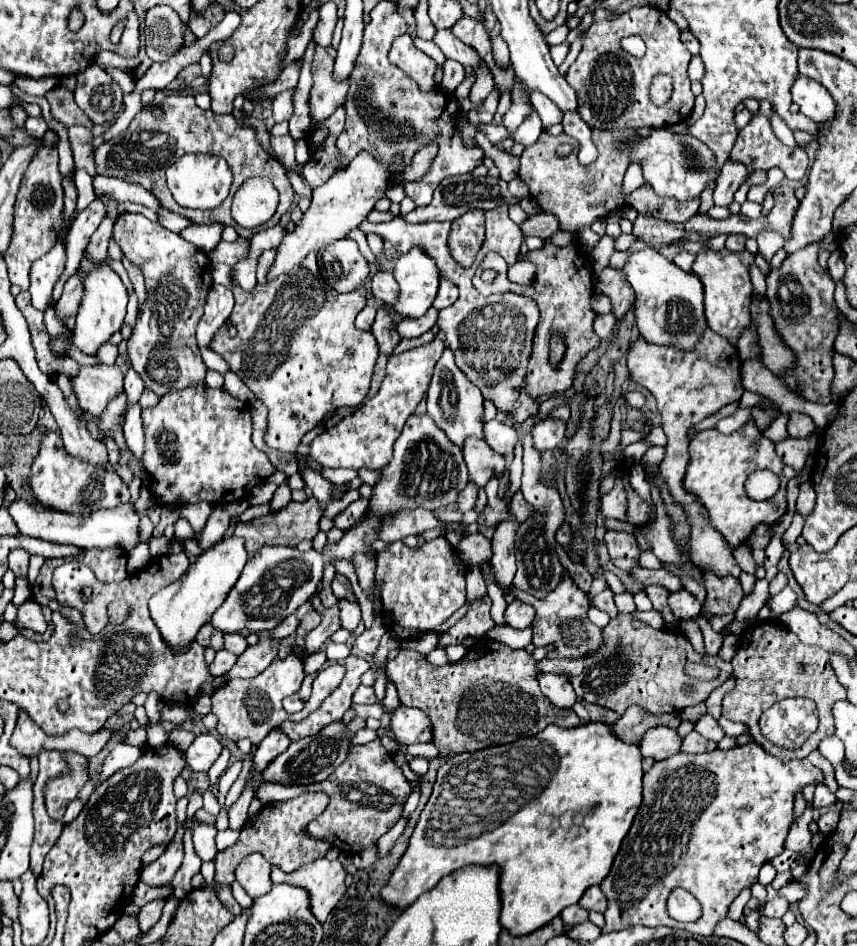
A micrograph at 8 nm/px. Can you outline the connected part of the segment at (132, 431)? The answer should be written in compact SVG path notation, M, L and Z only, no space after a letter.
M139 402L131 404L131 408L127 410L125 414L125 438L127 438L127 444L131 446L131 450L135 452L135 456L139 458L140 463L143 463L143 426L141 426L141 406Z

